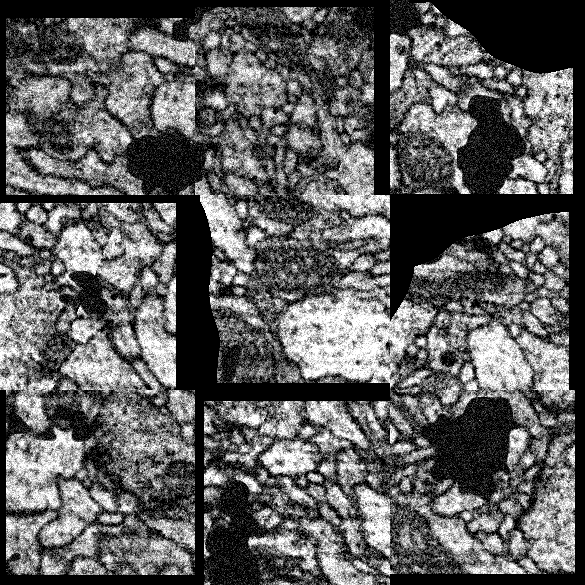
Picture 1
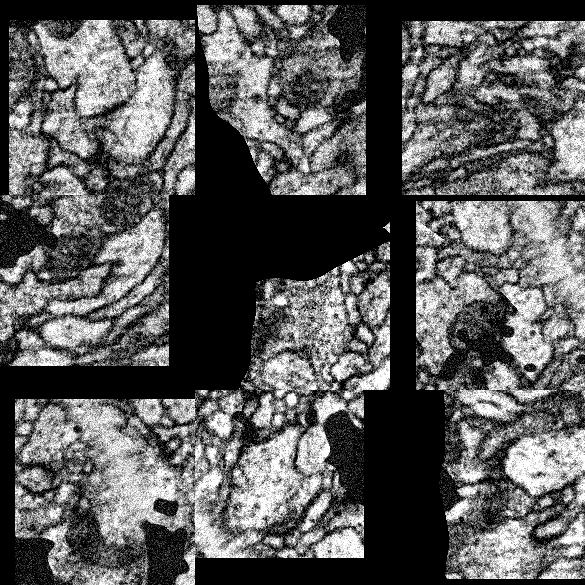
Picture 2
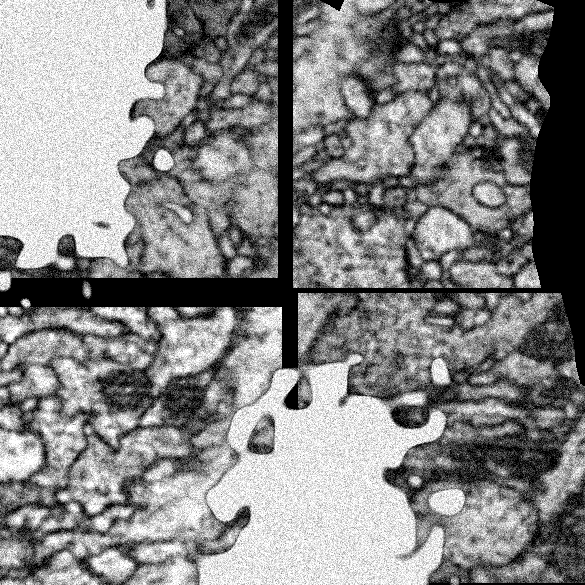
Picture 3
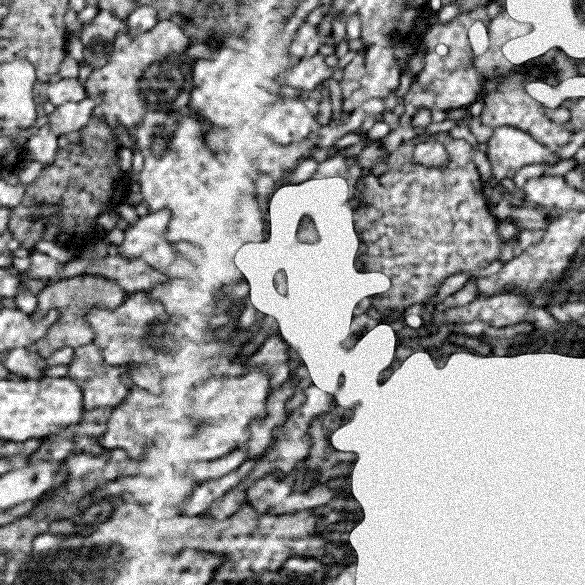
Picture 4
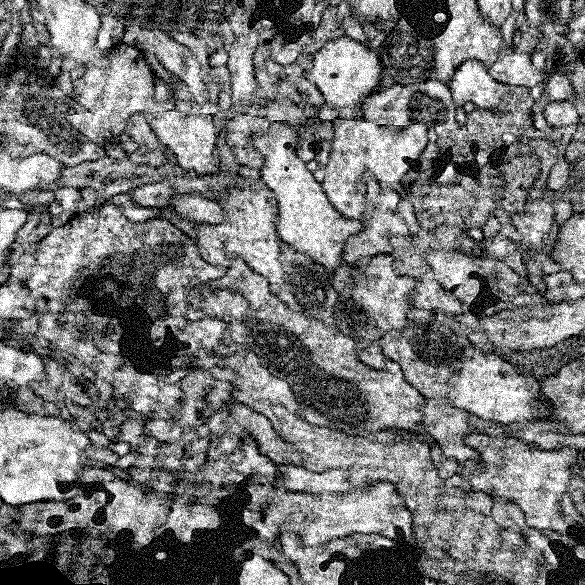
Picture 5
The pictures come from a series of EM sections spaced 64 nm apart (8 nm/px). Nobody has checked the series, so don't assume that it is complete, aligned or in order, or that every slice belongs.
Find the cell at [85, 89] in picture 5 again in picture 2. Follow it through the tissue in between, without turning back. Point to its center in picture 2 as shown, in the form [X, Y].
[269, 495]

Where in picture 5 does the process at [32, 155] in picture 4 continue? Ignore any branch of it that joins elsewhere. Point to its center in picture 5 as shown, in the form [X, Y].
[559, 114]

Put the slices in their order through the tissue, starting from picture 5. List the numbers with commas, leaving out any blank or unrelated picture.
5, 2, 1, 4, 3

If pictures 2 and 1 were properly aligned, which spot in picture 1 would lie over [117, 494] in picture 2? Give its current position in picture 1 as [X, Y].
[21, 315]

